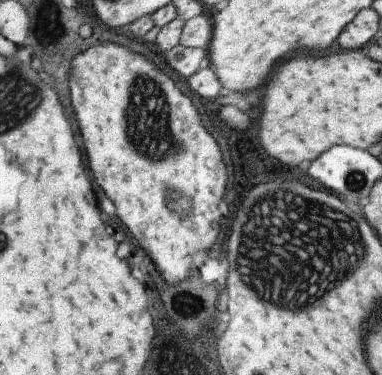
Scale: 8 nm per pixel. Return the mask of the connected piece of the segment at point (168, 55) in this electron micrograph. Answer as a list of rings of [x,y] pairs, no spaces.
[[[178,44],[164,54],[168,65],[182,77],[192,77],[199,69],[210,65],[209,53],[202,48],[187,48]]]

